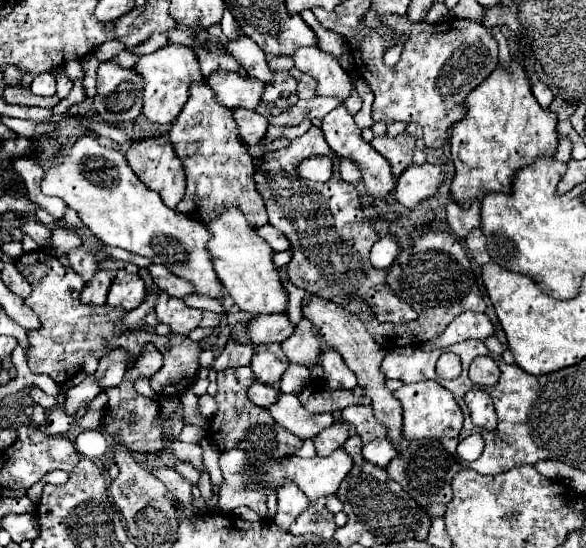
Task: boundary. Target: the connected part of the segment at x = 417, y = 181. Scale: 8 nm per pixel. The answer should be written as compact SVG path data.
M410 164L398 178L394 198L408 210L416 208L424 198L434 196L440 182L444 180L444 172L434 164Z

